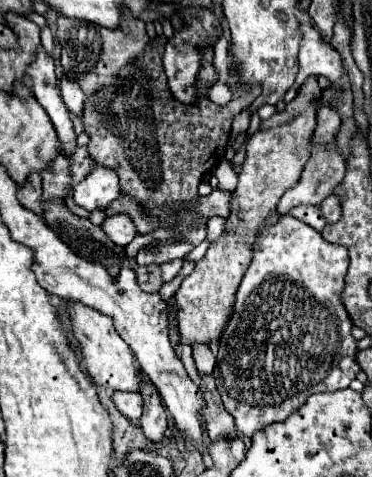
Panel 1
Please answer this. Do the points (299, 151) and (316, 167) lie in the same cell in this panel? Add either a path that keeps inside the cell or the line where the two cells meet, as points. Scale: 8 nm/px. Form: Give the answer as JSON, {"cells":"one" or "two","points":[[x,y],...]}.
{"cells":"two","points":[[278,206],[282,195],[288,189],[298,184],[300,175],[306,163],[310,160],[311,138],[313,138],[314,129],[317,125],[317,110]]}

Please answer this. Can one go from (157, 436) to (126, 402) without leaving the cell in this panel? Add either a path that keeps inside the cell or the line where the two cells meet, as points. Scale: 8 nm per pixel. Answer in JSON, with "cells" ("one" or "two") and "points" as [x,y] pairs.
{"cells":"two","points":[[139,423],[140,419],[142,418],[142,413],[144,412],[144,399],[142,399],[142,395],[140,395],[140,392]]}

